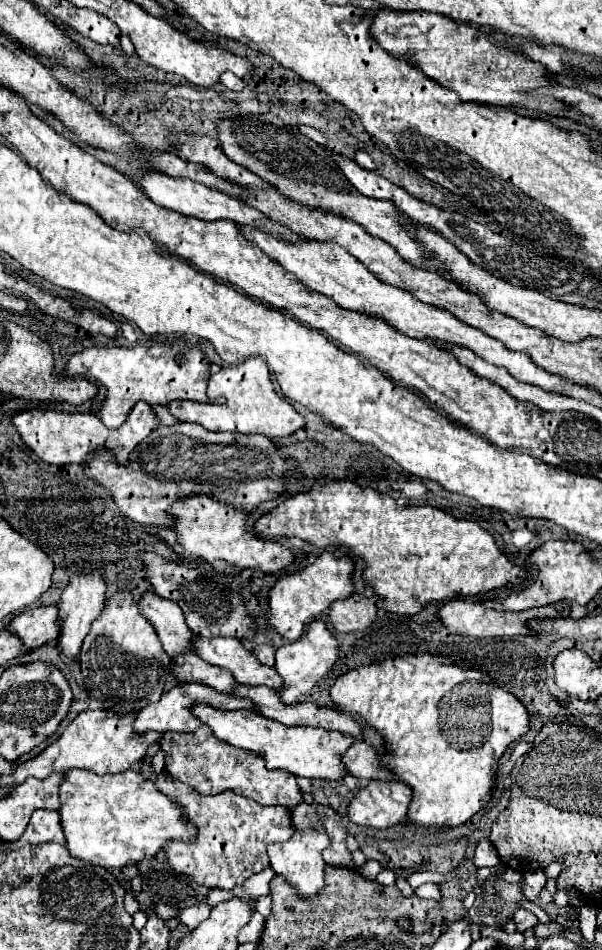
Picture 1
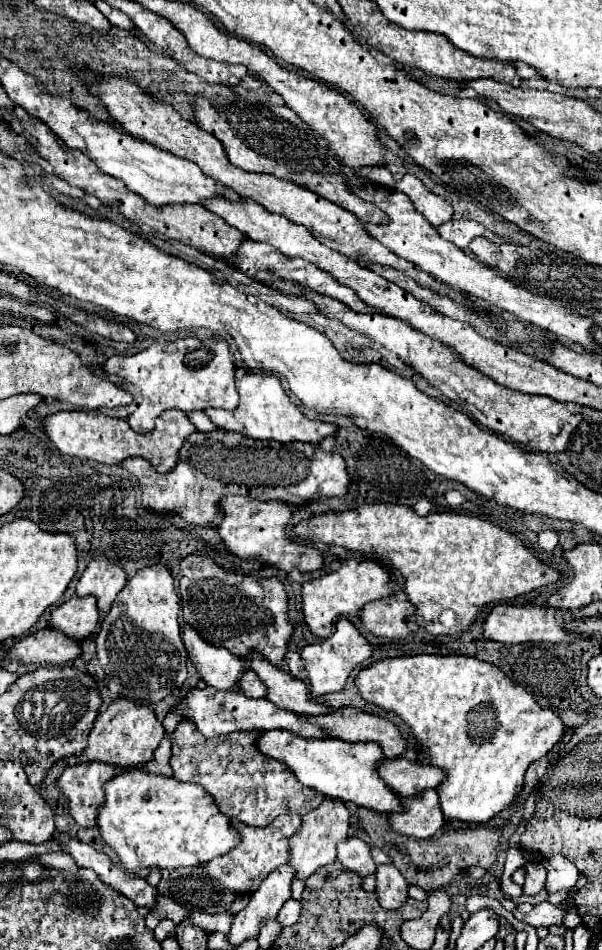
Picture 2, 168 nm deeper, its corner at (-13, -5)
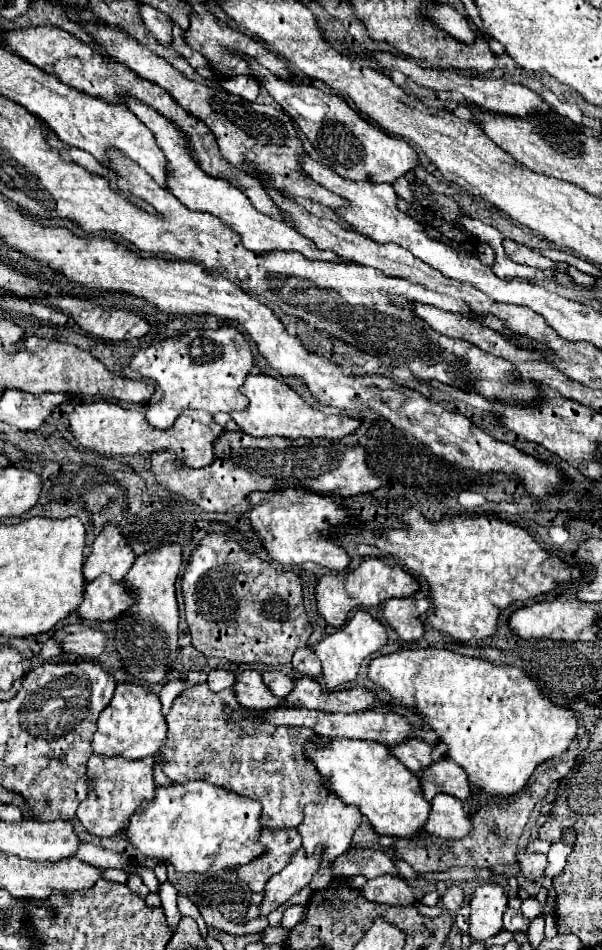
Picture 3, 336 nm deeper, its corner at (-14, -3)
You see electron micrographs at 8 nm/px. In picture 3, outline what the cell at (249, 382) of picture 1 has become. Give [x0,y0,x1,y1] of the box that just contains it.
[232,374,362,440]

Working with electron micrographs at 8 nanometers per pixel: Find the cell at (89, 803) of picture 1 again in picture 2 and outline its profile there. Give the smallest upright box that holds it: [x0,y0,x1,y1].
[97,770,239,872]

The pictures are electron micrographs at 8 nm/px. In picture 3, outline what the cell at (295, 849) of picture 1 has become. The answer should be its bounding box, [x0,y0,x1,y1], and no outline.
[298,794,362,860]

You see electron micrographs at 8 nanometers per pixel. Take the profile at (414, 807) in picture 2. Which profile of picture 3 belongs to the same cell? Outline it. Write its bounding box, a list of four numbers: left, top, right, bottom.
[426,794,472,838]

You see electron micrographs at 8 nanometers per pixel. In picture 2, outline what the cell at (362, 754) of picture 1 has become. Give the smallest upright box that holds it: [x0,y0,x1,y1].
[377,756,445,796]

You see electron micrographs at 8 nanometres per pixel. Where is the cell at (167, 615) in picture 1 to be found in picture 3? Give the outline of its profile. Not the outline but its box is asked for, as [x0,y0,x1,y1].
[236,670,286,710]

